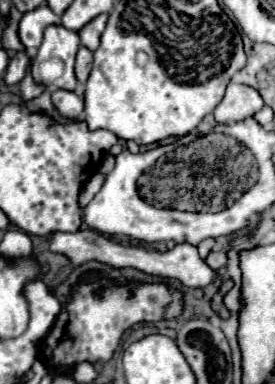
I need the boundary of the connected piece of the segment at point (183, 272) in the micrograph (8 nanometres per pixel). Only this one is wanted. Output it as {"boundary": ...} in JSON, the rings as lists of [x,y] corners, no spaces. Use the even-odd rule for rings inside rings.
{"boundary":[[[78,231],[78,233],[52,233],[50,239],[50,251],[66,255],[74,265],[82,265],[88,261],[100,261],[112,267],[132,267],[138,271],[144,271],[148,275],[160,277],[160,279],[176,279],[186,287],[208,287],[216,279],[220,279],[220,273],[208,267],[194,245],[176,245],[170,251],[158,253],[158,251],[146,251],[142,247],[124,247],[120,243],[112,243],[106,237],[100,237],[96,231]]]}

